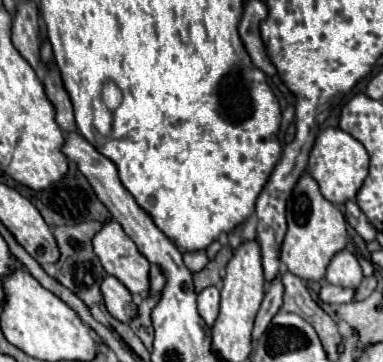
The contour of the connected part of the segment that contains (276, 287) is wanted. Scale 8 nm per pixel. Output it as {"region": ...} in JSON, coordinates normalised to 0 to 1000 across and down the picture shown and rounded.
{"region":[[[723,757],[702,790],[697,790],[697,807],[692,807],[692,823],[687,823],[687,840],[671,862],[671,878],[666,878],[666,912],[661,912],[661,939],[671,939],[671,928],[681,928],[692,917],[692,906],[702,901],[702,890],[713,884],[713,873],[728,862],[734,840],[739,840],[739,779],[734,779],[734,757]]]}

